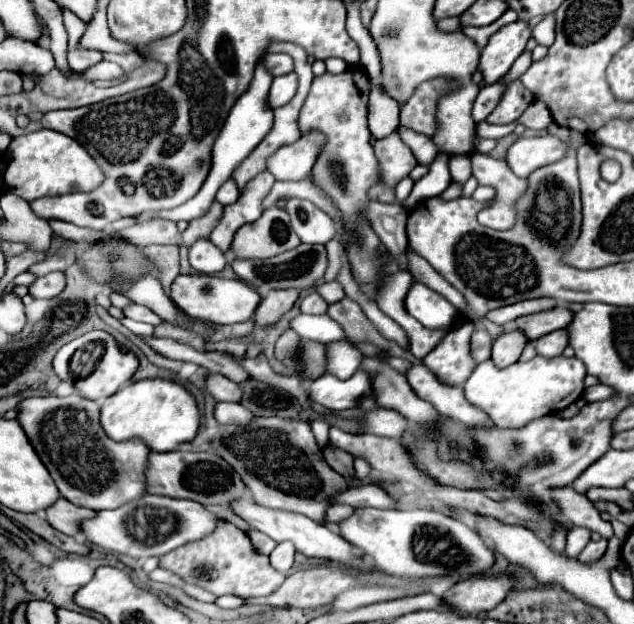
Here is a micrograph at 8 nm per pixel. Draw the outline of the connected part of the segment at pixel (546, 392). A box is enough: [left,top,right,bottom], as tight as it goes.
[465,356,587,428]

